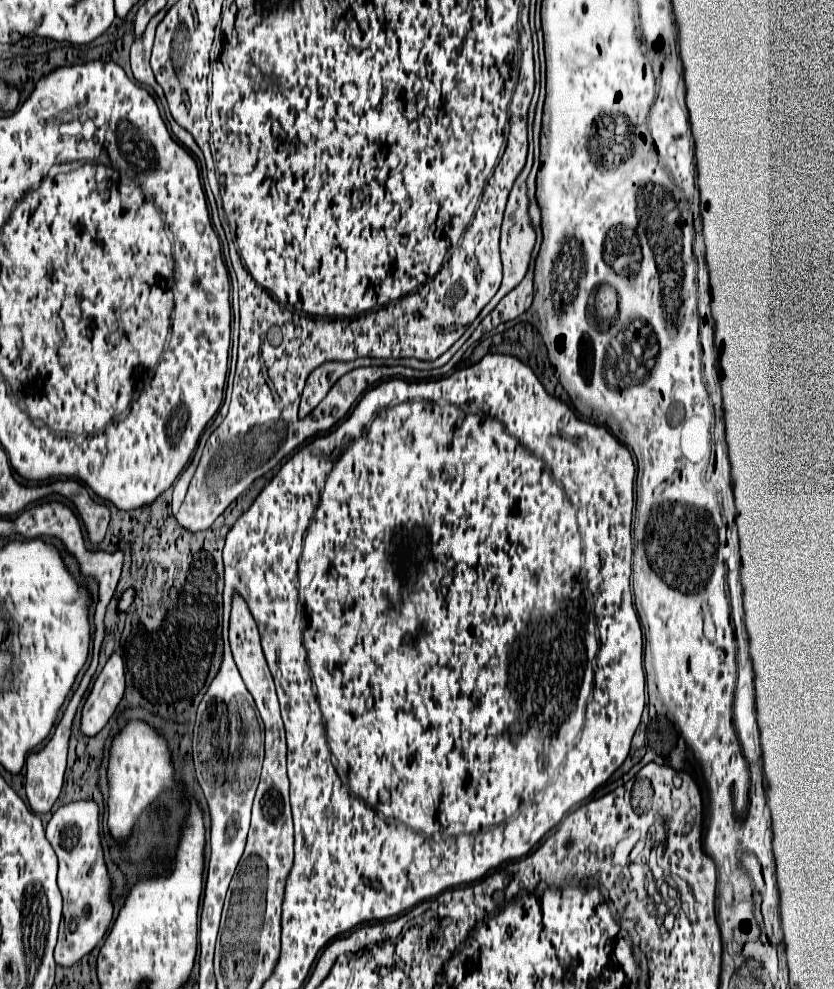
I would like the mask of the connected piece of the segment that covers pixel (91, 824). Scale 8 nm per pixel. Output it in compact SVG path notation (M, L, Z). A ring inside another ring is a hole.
M76 801L60 807L46 825L46 837L58 855L58 887L64 897L64 917L60 923L54 959L58 965L70 967L88 955L112 925L112 879L106 869L100 831L100 807L96 801Z

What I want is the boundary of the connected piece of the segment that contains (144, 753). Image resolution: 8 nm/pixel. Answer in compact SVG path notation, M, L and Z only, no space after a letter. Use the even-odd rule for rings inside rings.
M130 721L114 739L108 765L108 829L112 837L126 839L138 821L138 815L158 799L164 789L174 787L174 769L168 753L168 743L154 733L144 721Z

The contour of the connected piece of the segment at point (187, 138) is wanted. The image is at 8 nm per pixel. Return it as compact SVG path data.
M166 113L166 121L170 123L170 129L172 129L172 134L174 138L177 139L182 145L186 145L194 155L202 155L202 151L200 151L200 147L196 145L196 141L192 139L192 135L186 131L186 129L182 129L172 117L170 117L170 113Z

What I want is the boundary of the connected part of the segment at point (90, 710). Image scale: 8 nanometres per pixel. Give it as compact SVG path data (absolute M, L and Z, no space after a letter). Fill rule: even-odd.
M114 653L104 665L102 673L92 685L92 691L82 709L82 731L86 735L96 735L104 729L108 719L114 715L118 703L124 697L126 679L124 679L124 661Z

